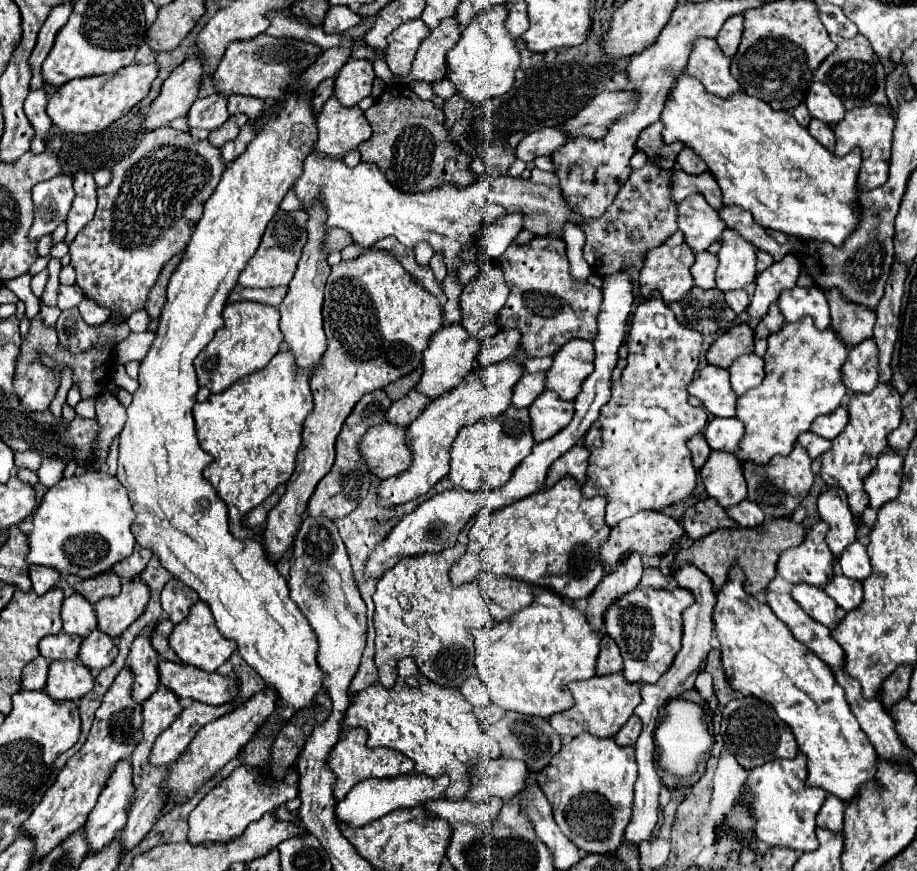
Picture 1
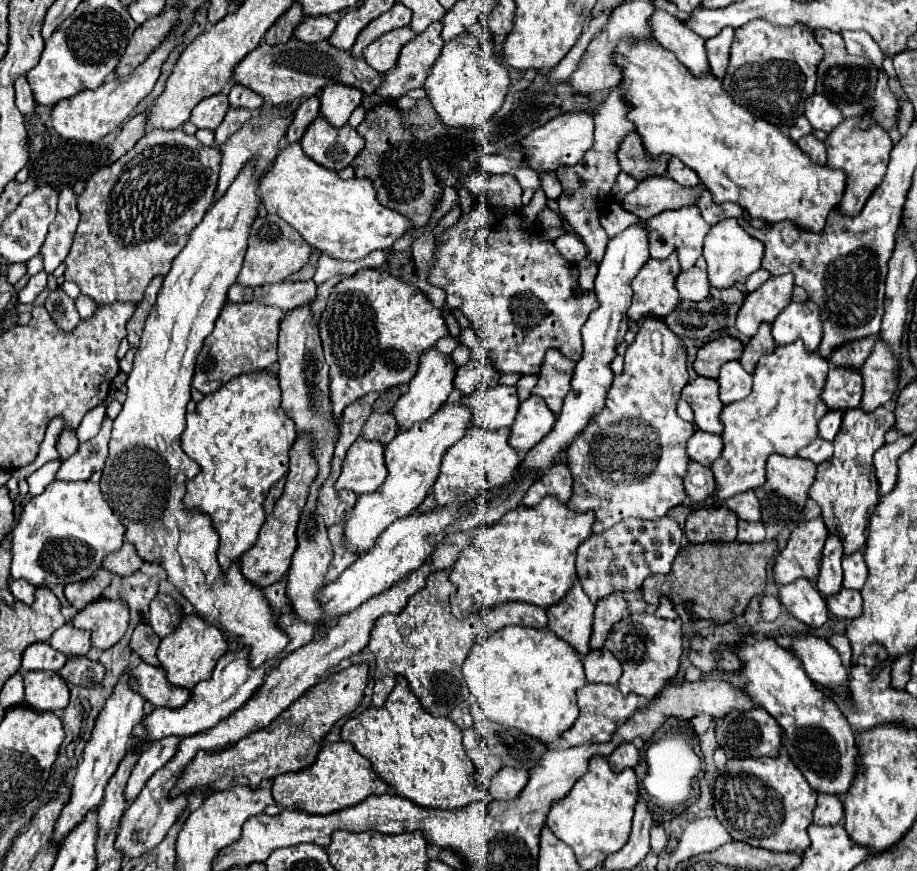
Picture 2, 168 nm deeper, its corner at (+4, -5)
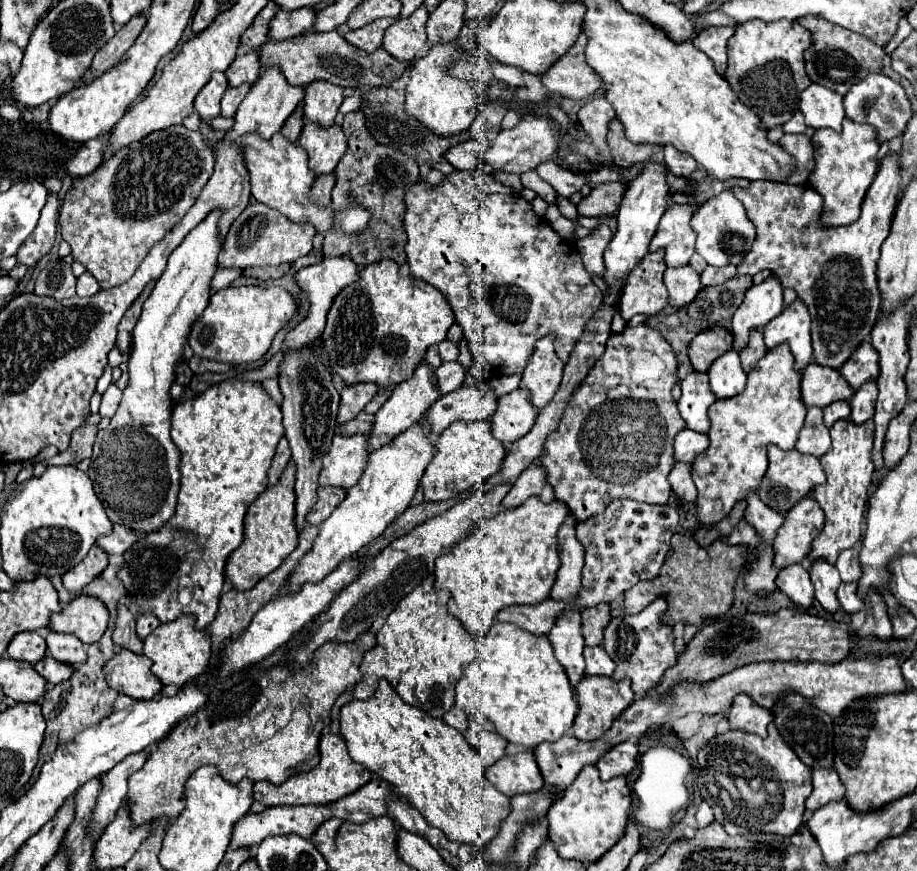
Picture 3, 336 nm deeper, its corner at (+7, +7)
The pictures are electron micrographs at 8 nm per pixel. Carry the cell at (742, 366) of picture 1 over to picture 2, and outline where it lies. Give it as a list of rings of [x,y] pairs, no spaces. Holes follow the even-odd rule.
[[[732,360],[722,366],[718,384],[720,384],[720,400],[724,404],[730,404],[730,402],[742,400],[750,394],[752,374],[748,374],[738,360]]]

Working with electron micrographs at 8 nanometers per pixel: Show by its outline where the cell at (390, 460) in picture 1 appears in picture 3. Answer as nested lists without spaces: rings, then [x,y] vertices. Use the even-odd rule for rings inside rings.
[[[335,434],[329,452],[323,458],[323,468],[319,474],[319,486],[339,486],[351,488],[361,478],[367,464],[367,436],[339,436]]]

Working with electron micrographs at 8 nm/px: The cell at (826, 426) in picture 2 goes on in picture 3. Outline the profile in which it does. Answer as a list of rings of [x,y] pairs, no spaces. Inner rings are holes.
[[[833,402],[829,404],[823,412],[825,412],[825,426],[831,428],[837,420],[847,420],[849,418],[849,402]]]

